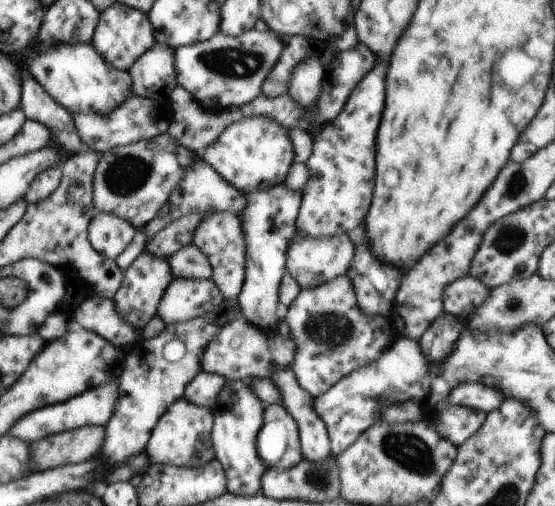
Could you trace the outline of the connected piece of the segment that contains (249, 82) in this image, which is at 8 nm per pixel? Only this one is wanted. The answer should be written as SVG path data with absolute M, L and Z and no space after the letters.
M252 28L237 36L218 31L202 43L177 47L177 85L186 89L198 103L219 105L220 110L246 105L262 94L262 84L283 52L281 37L270 29L260 32Z

